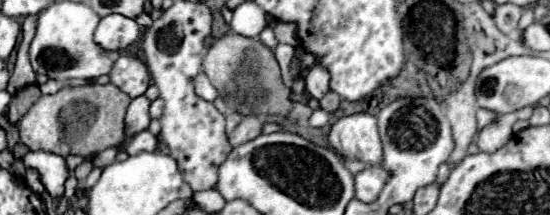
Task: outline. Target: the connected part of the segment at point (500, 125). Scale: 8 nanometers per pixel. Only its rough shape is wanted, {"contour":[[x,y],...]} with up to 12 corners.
{"contour":[[533,106],[501,115],[479,131],[477,147],[485,153],[501,149],[513,135],[511,127]]}

